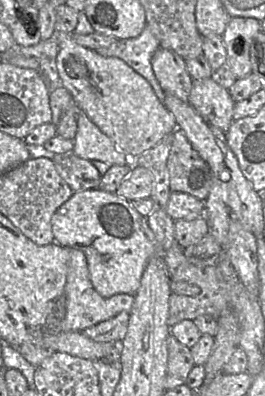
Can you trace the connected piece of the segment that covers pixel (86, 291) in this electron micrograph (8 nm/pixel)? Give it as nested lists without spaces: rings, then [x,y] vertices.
[[[69,248],[69,252],[70,262],[65,286],[65,316],[60,323],[59,333],[83,332],[85,329],[111,319],[122,312],[129,313],[134,302],[134,296],[116,294],[108,298],[102,297],[90,281],[85,254],[74,248]]]

